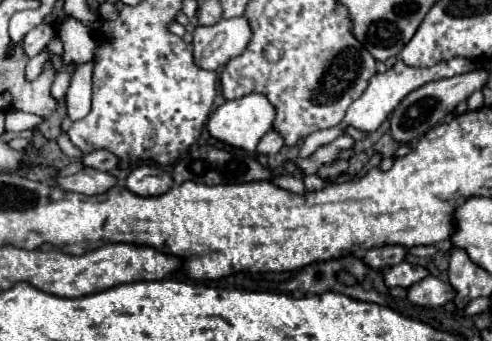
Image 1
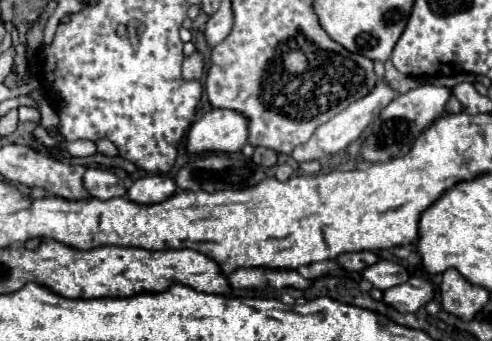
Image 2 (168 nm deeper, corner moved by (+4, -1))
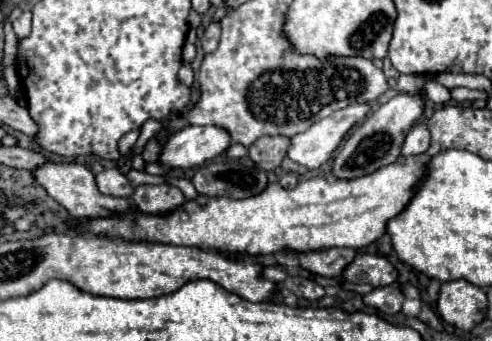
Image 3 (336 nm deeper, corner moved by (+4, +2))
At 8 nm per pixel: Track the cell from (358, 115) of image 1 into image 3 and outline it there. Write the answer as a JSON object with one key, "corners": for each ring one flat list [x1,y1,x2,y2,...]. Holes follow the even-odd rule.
{"corners":[[362,103,334,111,332,115,320,119,320,123,314,123,308,131,292,137,288,157,306,169,318,169,332,157,344,135,360,123,368,111,370,105]]}

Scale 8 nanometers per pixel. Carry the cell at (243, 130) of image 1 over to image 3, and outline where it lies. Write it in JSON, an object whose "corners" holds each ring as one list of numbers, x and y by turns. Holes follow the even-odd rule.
{"corners":[[188,125,168,137,158,163,166,167,200,167,204,161,222,155,230,145,230,135,216,125]]}

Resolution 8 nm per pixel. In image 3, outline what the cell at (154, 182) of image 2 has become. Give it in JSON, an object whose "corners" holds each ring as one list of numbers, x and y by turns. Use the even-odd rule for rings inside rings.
{"corners":[[140,185,134,189,132,201,146,215,166,215,184,205,186,197,172,185]]}

